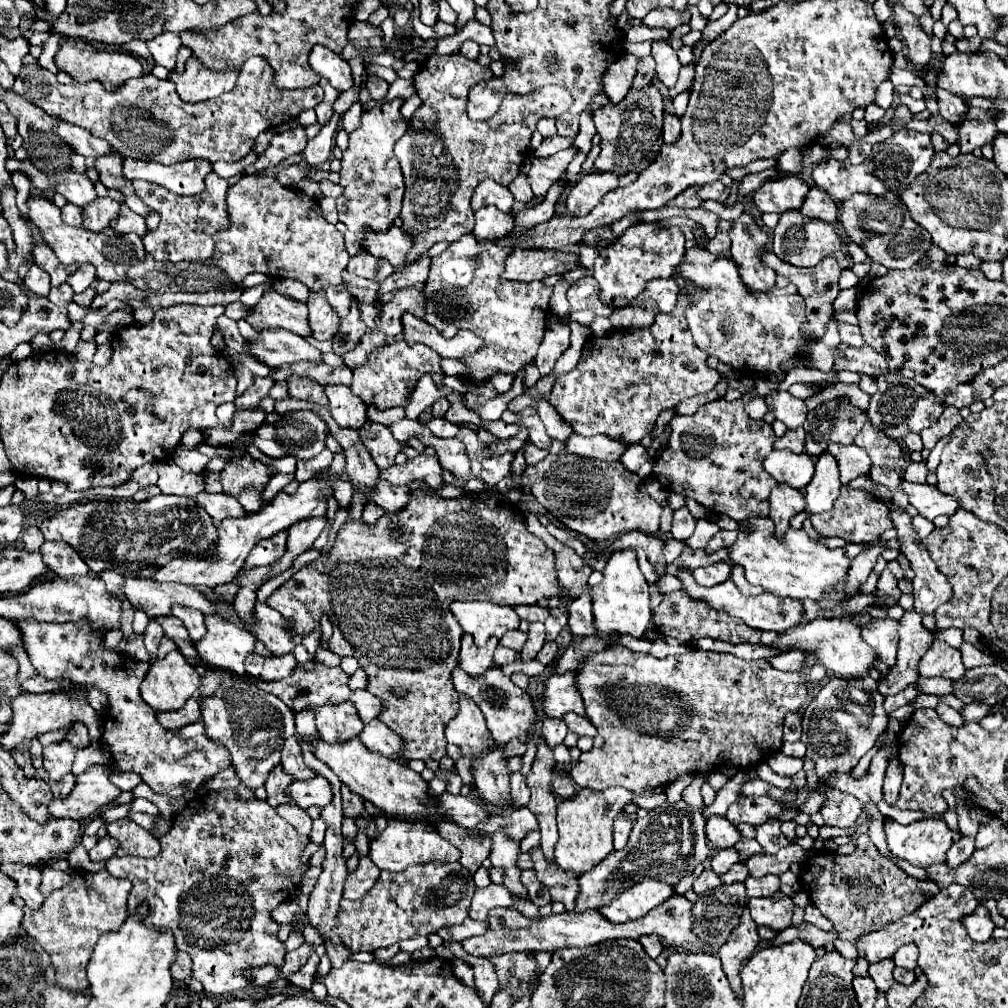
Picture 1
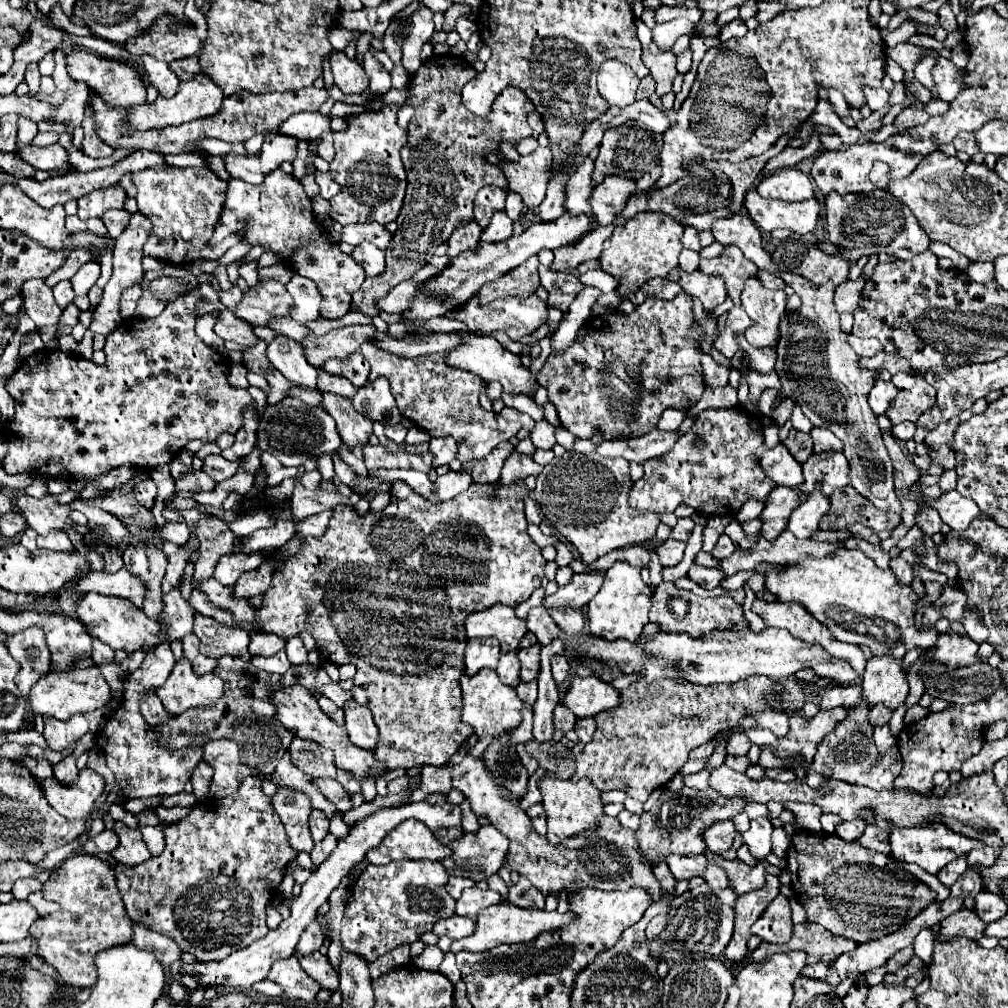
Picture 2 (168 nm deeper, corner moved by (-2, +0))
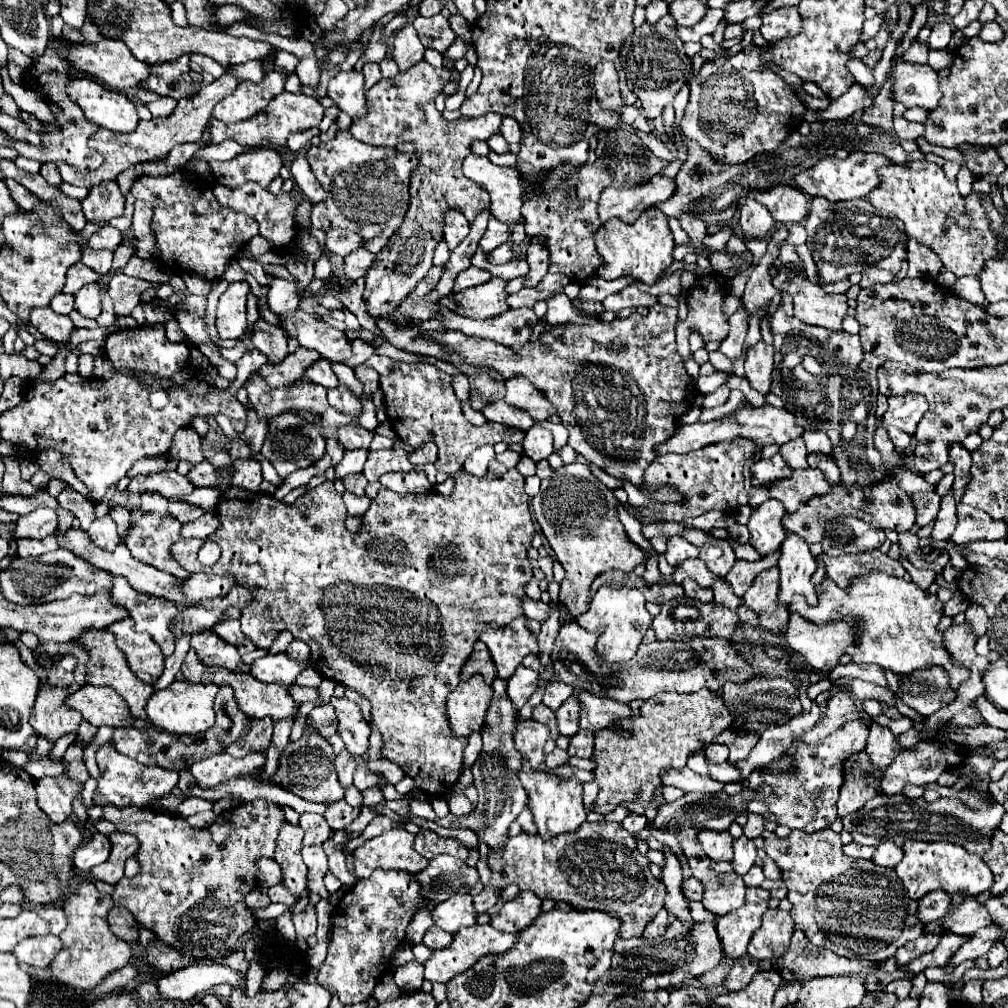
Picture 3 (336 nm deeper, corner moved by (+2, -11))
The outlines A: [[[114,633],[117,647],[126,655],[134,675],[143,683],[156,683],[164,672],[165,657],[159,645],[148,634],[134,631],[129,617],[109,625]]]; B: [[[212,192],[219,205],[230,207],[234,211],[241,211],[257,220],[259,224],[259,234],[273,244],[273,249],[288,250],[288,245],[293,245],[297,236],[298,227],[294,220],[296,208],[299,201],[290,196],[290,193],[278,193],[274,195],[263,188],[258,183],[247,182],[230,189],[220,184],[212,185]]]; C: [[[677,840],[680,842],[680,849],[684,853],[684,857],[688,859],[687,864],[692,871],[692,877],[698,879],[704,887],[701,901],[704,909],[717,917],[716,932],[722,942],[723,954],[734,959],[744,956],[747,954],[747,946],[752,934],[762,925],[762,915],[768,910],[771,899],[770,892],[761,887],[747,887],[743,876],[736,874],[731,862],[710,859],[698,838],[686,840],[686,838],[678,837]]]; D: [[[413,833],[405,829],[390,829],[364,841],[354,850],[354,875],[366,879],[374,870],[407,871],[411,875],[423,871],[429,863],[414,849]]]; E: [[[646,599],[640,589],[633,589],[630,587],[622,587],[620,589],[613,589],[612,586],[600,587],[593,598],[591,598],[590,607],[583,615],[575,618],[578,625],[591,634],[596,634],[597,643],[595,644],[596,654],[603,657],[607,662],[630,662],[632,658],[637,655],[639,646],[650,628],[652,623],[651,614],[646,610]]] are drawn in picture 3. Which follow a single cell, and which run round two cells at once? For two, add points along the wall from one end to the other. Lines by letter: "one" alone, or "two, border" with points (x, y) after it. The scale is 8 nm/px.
A: one
B: one
C: two, border (747, 887), (744, 892), (744, 901), (741, 905), (717, 917)
D: one
E: one

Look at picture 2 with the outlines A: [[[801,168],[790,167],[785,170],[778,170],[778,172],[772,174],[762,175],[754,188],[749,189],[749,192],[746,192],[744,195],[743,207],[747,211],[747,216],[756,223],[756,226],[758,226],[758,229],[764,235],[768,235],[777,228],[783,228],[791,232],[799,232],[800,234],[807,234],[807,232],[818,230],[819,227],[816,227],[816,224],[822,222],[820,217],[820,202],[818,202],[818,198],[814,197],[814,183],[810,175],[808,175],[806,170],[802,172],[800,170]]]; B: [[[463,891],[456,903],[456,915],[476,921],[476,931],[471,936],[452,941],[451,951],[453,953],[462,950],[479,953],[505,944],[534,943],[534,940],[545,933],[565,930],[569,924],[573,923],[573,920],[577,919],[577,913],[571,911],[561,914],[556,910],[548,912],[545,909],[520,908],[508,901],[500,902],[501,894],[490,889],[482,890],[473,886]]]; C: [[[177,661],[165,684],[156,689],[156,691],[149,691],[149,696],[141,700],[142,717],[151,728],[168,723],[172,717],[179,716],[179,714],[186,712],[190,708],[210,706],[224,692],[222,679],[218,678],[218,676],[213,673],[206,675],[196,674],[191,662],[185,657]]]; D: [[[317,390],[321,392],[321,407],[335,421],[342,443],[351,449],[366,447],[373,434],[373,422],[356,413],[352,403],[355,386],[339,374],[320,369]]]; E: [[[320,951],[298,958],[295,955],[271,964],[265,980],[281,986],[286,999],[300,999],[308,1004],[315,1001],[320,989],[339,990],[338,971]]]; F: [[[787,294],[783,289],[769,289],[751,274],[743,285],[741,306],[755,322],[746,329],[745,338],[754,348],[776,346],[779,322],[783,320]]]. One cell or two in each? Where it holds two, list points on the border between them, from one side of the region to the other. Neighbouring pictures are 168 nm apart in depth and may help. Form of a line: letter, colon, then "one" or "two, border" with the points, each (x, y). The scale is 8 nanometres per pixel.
A: two, border (754, 188), (764, 197), (773, 197), (785, 201), (801, 201), (810, 196), (813, 197)
B: two, border (499, 902), (490, 904), (483, 909), (476, 916), (476, 920)
C: two, border (155, 691), (154, 693), (163, 707), (172, 716)
D: two, border (321, 393), (330, 391), (351, 399)
E: two, border (299, 959), (301, 969), (320, 988)
F: one

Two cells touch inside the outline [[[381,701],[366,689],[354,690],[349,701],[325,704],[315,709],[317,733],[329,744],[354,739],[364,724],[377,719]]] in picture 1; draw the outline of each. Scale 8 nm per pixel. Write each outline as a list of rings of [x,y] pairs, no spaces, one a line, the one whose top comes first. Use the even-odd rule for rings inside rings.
[[[366,689],[352,691],[349,701],[356,708],[362,722],[365,723],[377,719],[380,711],[382,711],[381,701]]]
[[[350,701],[338,704],[325,704],[315,709],[317,733],[329,744],[344,743],[354,739],[363,730],[362,722],[356,708]]]

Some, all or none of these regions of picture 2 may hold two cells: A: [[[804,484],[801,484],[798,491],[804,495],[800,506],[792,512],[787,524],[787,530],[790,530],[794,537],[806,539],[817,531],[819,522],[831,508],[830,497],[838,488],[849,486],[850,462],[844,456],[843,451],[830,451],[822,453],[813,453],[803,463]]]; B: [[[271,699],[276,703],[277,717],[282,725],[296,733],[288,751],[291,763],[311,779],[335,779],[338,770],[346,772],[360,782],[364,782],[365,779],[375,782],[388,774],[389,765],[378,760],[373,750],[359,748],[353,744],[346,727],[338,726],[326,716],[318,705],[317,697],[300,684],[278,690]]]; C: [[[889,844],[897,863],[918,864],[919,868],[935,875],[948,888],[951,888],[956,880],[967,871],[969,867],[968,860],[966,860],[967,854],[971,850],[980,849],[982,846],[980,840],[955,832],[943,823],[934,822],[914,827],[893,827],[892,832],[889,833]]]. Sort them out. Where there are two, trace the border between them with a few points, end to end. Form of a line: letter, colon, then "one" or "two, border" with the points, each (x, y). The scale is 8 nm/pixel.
A: two, border (804, 495), (819, 482), (821, 489), (828, 496)
B: two, border (296, 737), (317, 743), (321, 747), (326, 747), (333, 754), (334, 766), (338, 769)
C: two, border (966, 855), (959, 855), (934, 874)

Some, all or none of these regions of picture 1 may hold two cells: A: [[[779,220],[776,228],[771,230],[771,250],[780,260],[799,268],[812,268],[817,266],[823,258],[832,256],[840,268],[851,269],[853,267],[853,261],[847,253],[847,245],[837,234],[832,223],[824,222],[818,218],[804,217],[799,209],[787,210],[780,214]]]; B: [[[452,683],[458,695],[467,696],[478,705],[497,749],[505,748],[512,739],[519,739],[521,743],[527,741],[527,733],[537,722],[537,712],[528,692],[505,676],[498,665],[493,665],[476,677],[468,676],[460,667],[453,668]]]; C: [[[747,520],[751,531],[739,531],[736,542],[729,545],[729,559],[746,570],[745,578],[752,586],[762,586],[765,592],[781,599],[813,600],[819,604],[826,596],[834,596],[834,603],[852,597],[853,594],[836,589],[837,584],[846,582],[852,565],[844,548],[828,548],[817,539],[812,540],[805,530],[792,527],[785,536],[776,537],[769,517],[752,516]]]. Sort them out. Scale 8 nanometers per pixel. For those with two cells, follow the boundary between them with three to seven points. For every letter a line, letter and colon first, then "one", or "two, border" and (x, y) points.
A: one
B: one
C: one

